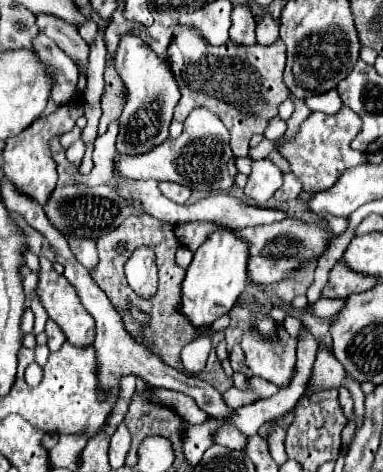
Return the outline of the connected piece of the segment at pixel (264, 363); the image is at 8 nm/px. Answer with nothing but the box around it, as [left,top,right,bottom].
[240,324,296,388]

